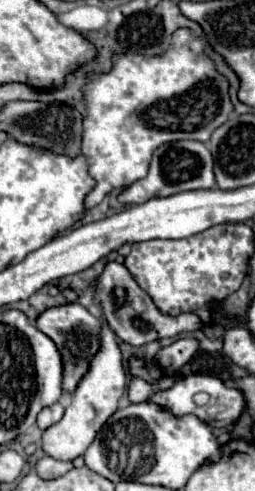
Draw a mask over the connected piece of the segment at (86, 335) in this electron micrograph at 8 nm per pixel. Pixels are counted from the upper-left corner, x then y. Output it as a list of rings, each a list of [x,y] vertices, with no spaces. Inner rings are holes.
[[[66,303],[60,307],[48,307],[46,311],[42,311],[40,317],[36,319],[36,327],[56,343],[60,357],[64,359],[64,393],[72,393],[78,387],[80,379],[88,373],[88,363],[92,363],[94,353],[98,351],[98,345],[100,345],[98,333],[102,329],[102,321],[90,315],[82,305]]]

